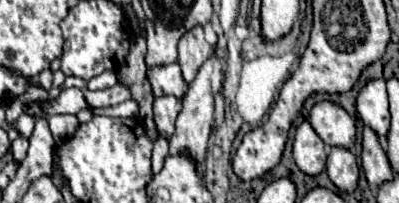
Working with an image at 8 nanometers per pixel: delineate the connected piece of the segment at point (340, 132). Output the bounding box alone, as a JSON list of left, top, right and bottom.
[309,101,355,149]

